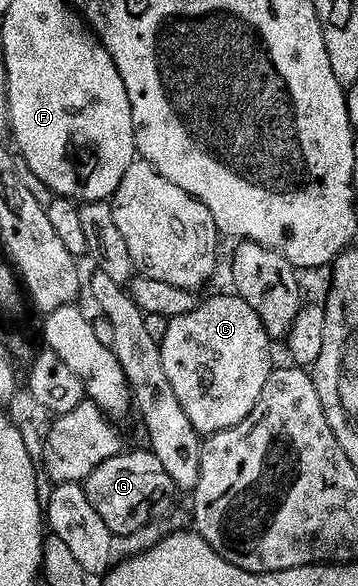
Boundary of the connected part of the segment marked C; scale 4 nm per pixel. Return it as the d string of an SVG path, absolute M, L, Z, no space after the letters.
M236 295L202 300L195 311L170 320L167 335L163 335L160 342L163 368L176 398L198 433L212 435L234 429L251 415L251 411L255 411L255 403L259 403L259 395L263 395L263 387L267 387L267 379L275 365L269 345L271 339L259 315L255 315L249 304Z

